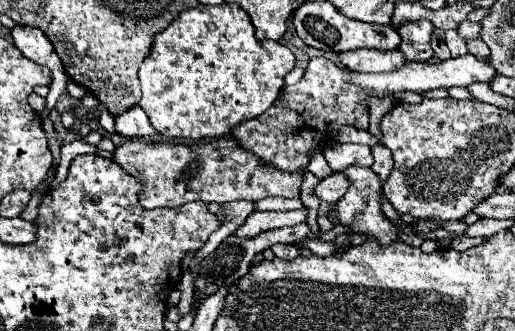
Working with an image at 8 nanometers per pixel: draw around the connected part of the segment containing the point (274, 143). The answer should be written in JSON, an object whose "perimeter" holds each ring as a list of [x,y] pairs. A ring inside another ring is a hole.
{"perimeter":[[[471,54],[459,58],[447,58],[443,62],[405,62],[399,70],[381,74],[361,74],[335,66],[331,60],[319,56],[311,58],[303,78],[293,86],[283,86],[281,106],[271,106],[261,116],[245,120],[231,130],[231,138],[237,144],[255,154],[263,164],[277,168],[281,172],[303,174],[309,166],[311,152],[321,148],[333,132],[341,126],[355,126],[359,130],[369,130],[369,100],[385,98],[397,92],[417,92],[425,94],[435,88],[469,86],[473,82],[489,82],[497,76],[497,70]]]}

